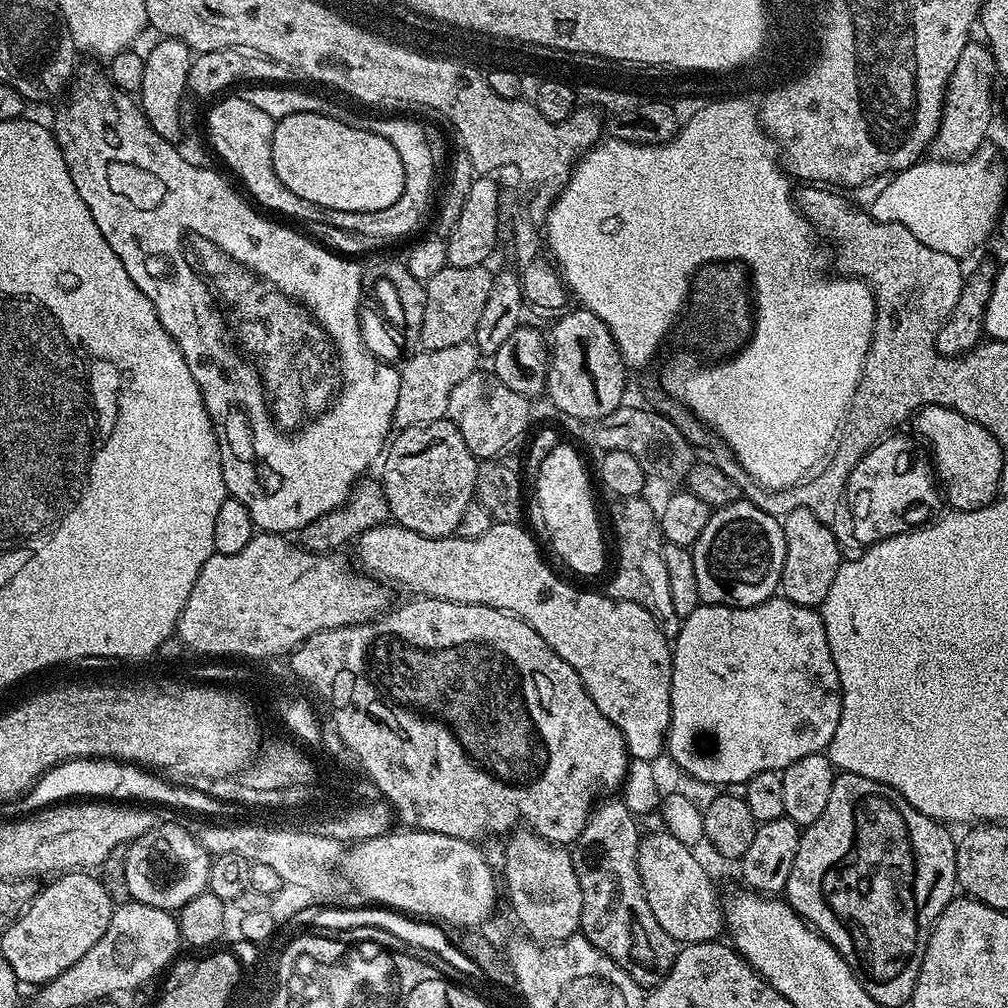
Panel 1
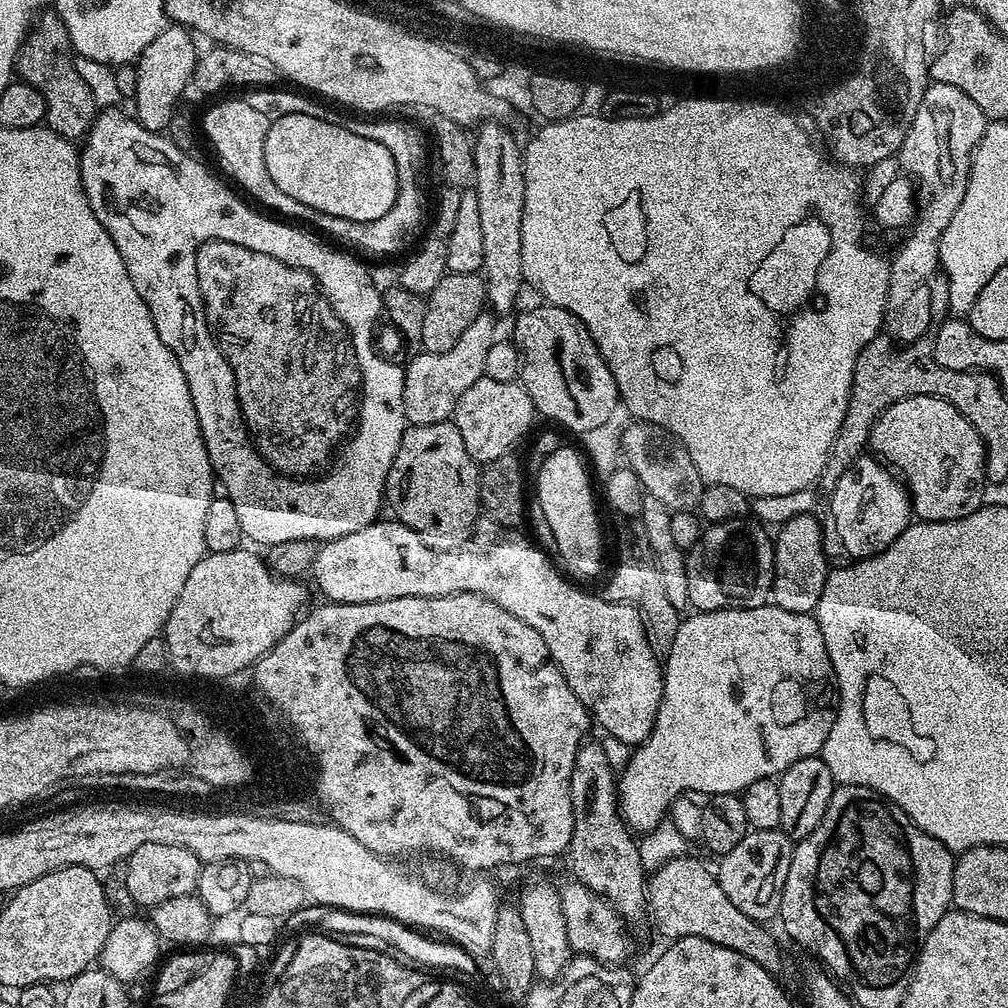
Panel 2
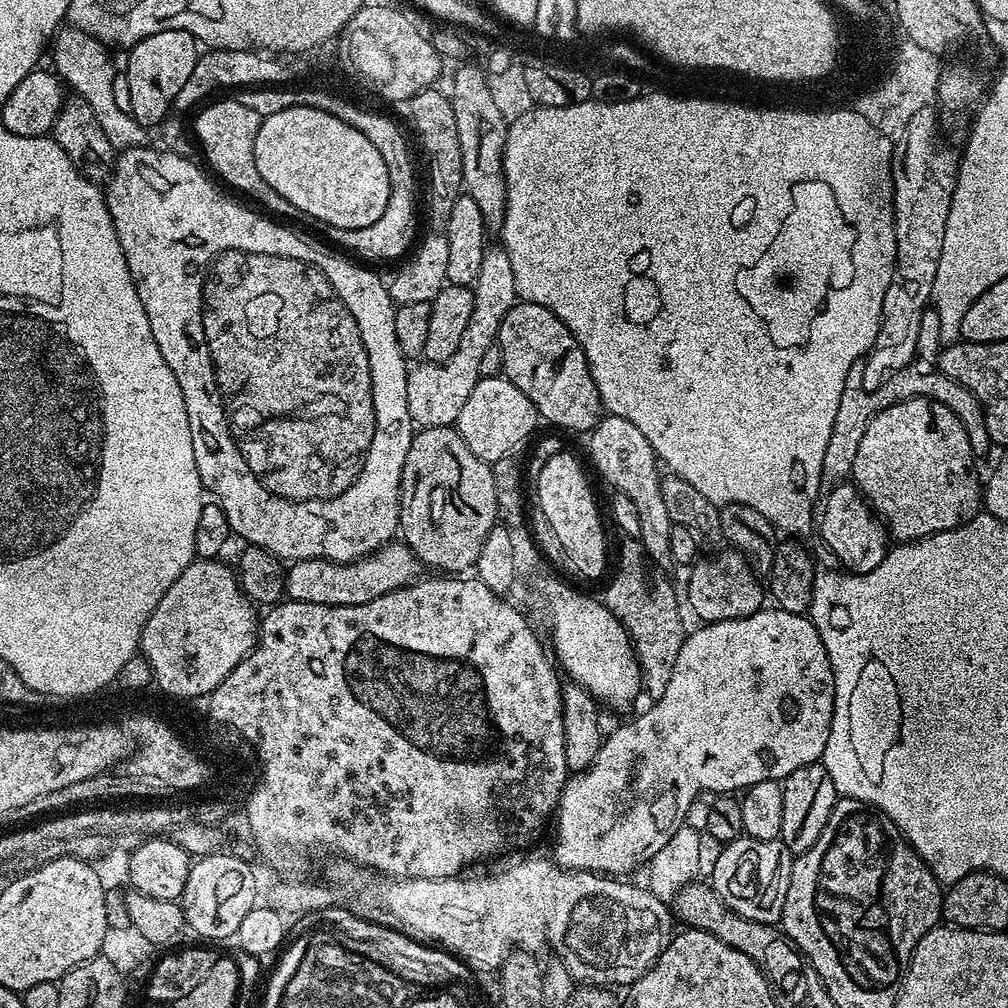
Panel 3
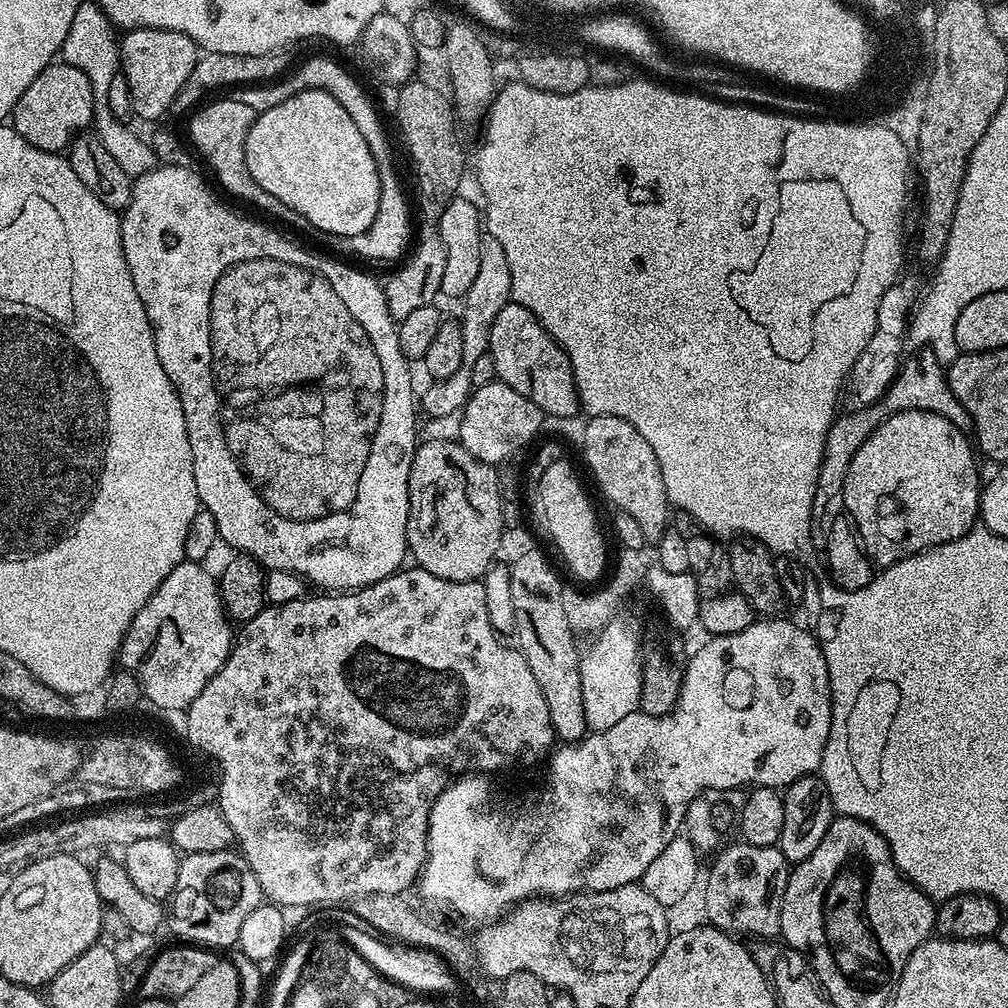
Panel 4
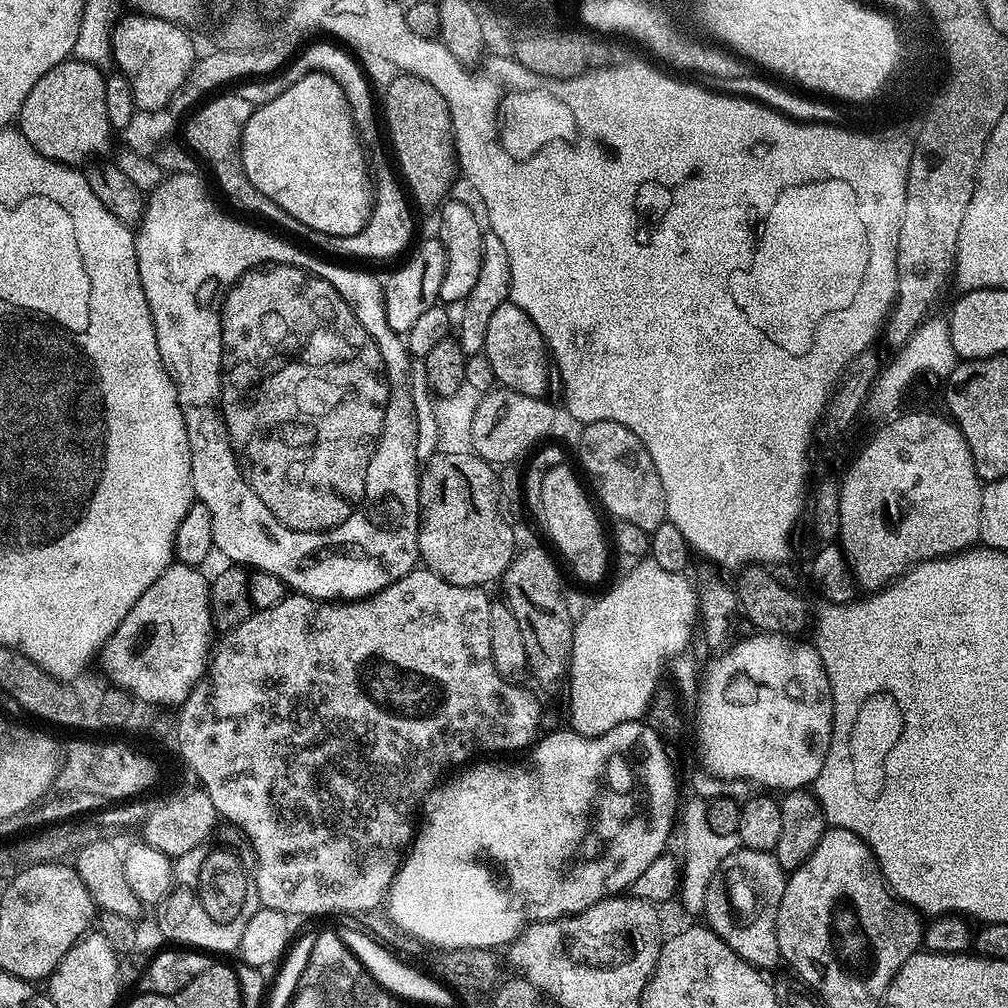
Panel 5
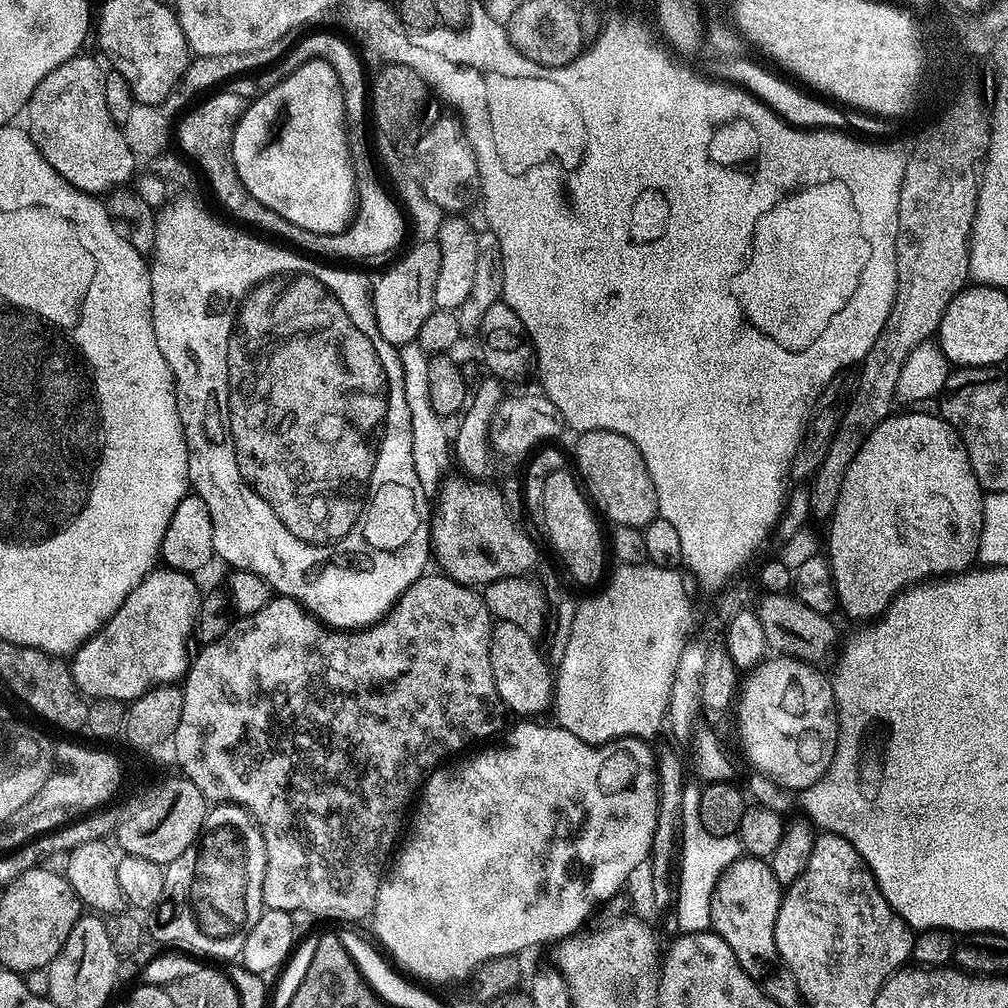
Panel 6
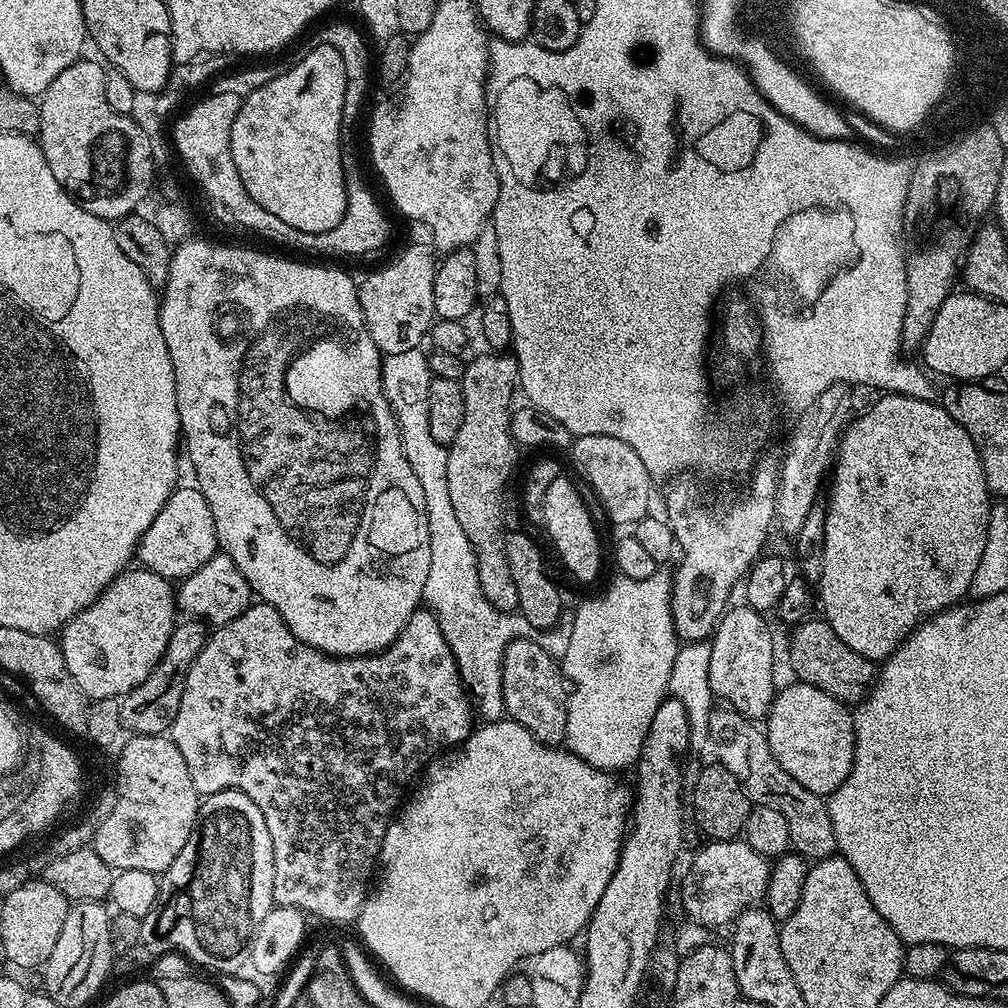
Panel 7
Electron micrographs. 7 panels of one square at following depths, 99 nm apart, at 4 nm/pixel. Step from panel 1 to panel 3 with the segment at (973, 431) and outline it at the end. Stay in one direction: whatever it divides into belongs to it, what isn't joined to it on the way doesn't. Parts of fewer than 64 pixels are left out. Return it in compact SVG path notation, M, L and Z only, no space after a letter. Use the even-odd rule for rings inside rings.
M931 398L901 400L882 410L866 426L858 454L854 454L851 479L869 508L886 525L893 541L921 540L935 532L954 530L973 520L982 508L982 484L976 481L976 464L970 438L958 418L946 406Z

